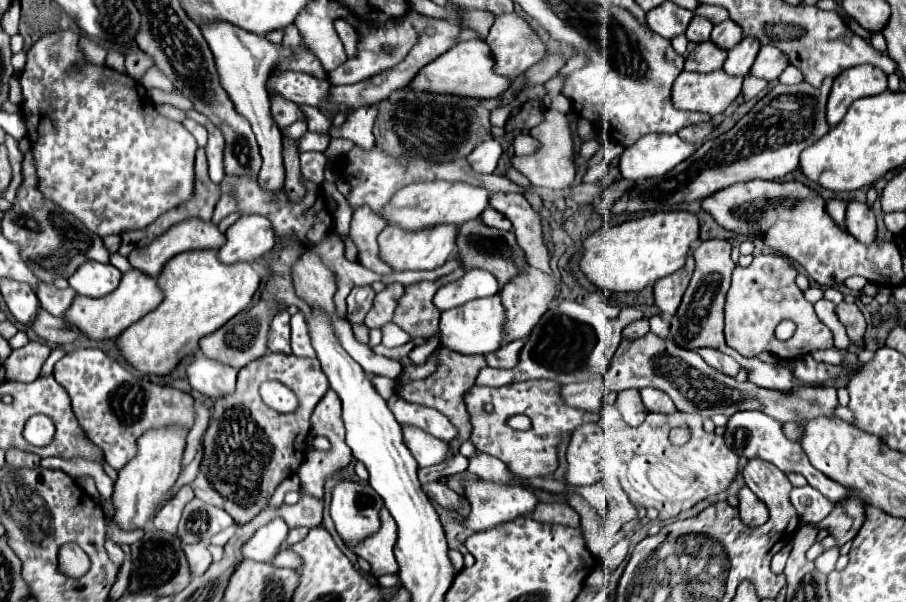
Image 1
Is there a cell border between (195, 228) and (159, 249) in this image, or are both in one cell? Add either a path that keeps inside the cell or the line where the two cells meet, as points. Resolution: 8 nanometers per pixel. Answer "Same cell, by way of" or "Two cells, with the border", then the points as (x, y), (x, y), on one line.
Same cell, by way of (169, 238)

